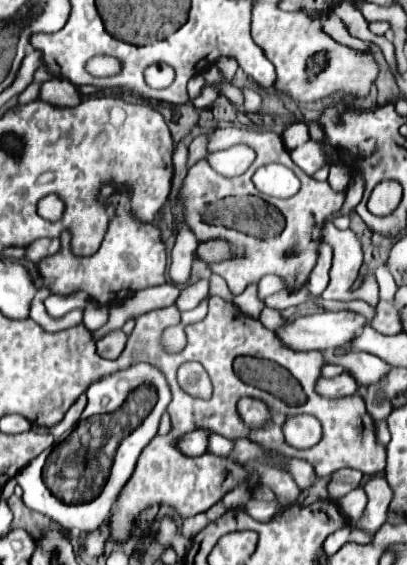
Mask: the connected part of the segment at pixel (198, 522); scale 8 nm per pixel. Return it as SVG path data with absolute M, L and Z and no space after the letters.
M205 513L193 515L193 517L189 517L189 519L183 521L183 535L185 535L187 539L193 539L207 523L209 523L209 519L205 517Z

